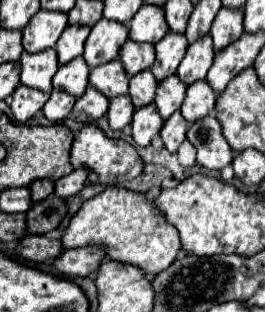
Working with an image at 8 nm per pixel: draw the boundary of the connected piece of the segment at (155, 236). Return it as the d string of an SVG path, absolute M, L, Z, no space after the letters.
M115 186L105 188L81 206L65 228L61 242L65 248L103 246L111 260L139 266L149 276L169 268L181 250L177 228L171 226L163 214L159 214L153 200L147 200L141 192Z

